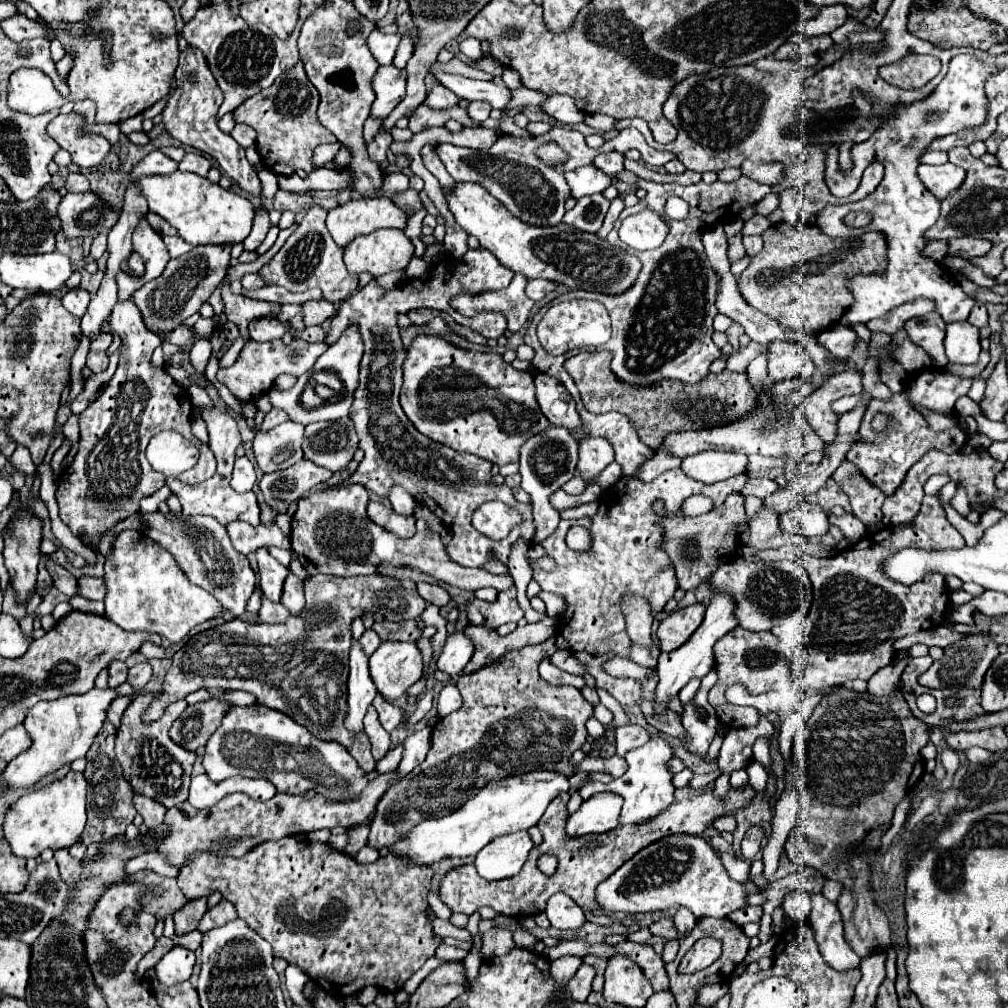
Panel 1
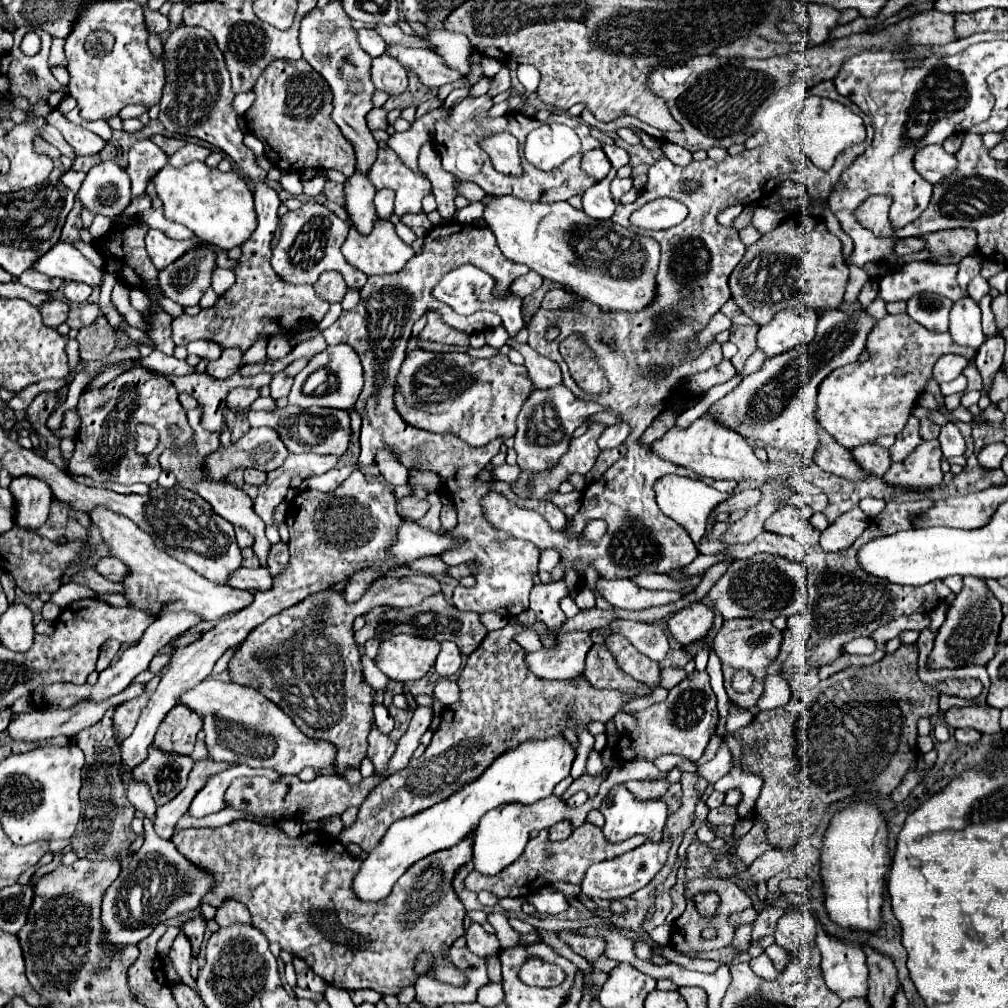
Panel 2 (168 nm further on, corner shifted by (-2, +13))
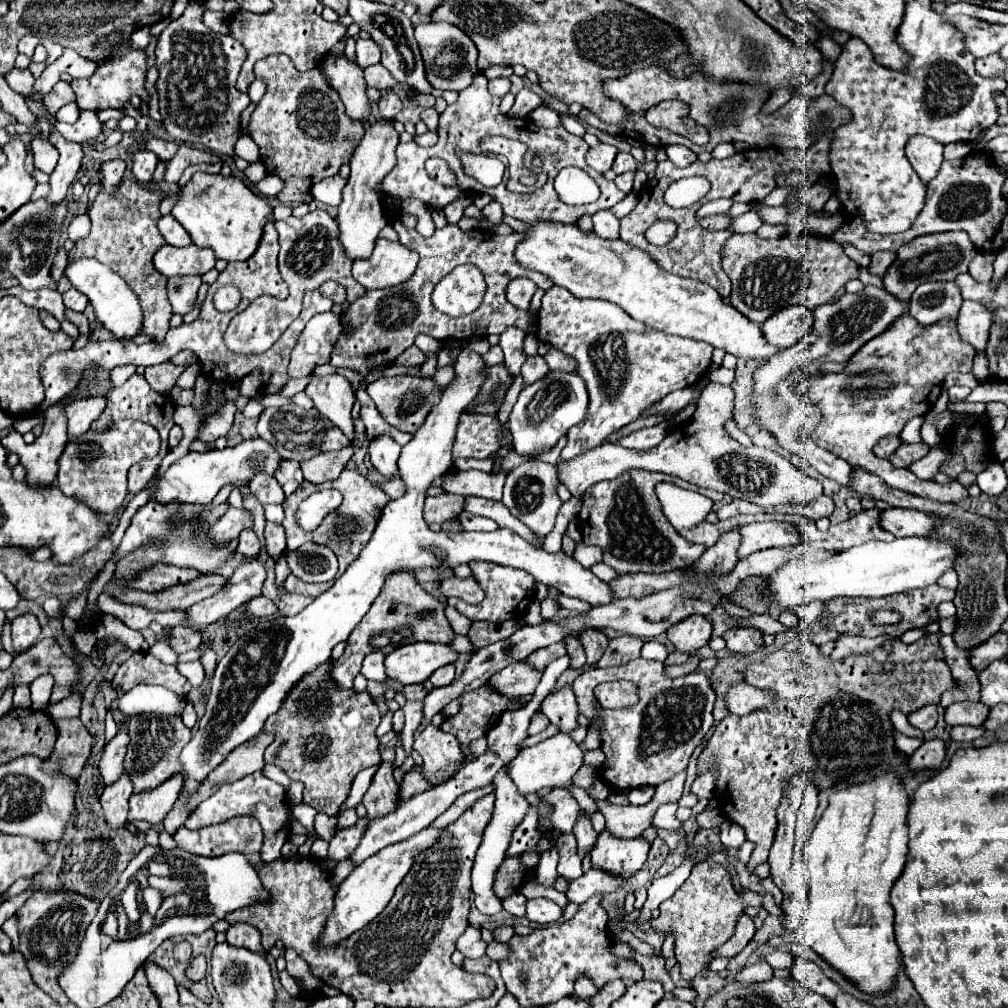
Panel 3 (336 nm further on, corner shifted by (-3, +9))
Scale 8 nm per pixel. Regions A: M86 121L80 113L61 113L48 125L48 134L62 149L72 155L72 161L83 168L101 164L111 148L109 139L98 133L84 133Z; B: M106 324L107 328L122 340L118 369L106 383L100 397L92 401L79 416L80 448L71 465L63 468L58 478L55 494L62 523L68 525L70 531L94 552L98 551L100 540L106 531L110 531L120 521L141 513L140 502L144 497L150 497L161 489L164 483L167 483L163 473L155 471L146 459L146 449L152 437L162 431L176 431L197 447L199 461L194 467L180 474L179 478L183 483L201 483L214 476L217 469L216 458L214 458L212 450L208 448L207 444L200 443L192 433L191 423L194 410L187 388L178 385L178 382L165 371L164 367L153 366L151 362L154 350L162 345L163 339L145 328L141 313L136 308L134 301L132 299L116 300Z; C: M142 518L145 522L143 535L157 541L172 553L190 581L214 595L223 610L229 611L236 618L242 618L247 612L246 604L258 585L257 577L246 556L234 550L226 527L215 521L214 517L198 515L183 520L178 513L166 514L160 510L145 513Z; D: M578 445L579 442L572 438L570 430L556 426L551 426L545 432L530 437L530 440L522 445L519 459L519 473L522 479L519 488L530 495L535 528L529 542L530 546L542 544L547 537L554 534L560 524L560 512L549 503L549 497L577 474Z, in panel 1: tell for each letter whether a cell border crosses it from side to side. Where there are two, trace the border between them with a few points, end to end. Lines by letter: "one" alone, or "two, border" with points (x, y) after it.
A: one
B: one
C: one
D: one

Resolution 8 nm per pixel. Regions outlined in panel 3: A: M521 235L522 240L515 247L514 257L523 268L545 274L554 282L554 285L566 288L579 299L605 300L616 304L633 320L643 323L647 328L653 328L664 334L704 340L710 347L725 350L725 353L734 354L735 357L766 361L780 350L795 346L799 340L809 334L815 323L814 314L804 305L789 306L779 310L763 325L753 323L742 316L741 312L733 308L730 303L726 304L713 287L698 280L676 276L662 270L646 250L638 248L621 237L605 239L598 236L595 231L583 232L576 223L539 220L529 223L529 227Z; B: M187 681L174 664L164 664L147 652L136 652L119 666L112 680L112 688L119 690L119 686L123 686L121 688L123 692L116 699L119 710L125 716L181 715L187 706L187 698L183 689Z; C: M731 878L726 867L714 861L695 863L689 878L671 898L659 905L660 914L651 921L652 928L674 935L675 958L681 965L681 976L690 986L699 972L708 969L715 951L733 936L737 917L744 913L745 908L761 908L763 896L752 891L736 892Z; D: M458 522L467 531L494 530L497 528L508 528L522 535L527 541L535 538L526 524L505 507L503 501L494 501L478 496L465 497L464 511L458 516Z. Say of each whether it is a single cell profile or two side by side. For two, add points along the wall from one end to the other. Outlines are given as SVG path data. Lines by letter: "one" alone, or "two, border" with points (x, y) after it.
A: two, border (761, 325), (763, 337), (779, 350)
B: two, border (123, 691), (138, 683), (153, 683), (164, 685), (179, 695), (184, 695)
C: one
D: two, border (464, 511), (491, 517), (500, 526)

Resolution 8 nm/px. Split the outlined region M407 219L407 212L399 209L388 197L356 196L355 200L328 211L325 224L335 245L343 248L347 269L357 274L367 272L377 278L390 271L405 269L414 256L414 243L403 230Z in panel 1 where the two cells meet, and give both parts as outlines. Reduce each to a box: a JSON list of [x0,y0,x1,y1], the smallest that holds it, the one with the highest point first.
[[325,195,407,248],[343,228,414,278]]

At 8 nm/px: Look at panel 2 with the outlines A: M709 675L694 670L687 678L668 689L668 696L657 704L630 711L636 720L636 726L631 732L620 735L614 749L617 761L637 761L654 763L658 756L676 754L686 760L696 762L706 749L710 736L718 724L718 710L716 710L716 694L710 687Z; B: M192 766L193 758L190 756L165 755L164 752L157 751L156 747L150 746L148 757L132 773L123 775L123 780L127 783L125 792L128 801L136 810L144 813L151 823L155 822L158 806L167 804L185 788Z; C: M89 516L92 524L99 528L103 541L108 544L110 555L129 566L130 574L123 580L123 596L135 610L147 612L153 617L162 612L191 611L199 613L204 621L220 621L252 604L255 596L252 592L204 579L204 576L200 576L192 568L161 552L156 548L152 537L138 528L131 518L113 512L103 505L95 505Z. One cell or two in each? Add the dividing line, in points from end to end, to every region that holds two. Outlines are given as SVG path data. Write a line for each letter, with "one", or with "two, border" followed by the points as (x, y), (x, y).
A: one
B: two, border (131, 773), (137, 781), (147, 785), (151, 798), (157, 806)
C: one

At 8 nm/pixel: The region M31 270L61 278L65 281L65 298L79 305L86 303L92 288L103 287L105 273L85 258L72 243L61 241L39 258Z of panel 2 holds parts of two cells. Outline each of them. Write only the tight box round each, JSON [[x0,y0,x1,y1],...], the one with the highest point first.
[[31,241,105,289],[64,281,92,304]]

